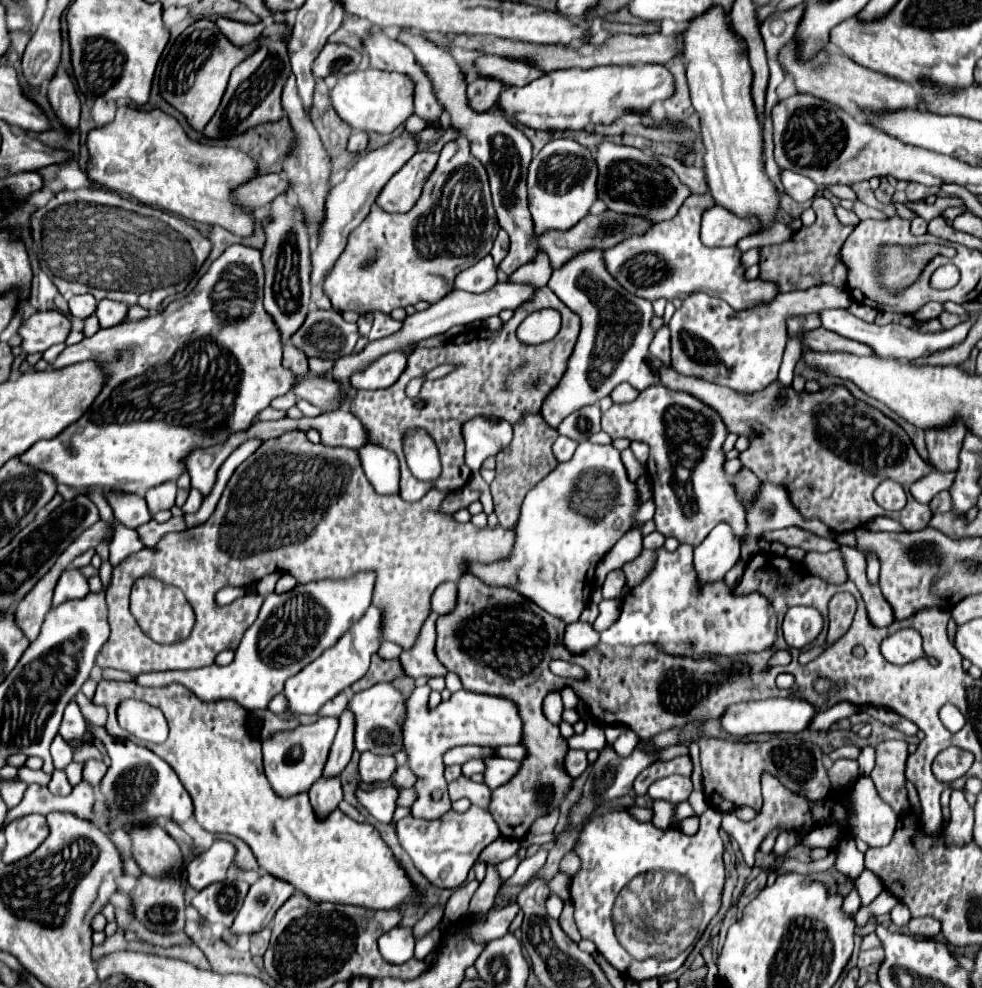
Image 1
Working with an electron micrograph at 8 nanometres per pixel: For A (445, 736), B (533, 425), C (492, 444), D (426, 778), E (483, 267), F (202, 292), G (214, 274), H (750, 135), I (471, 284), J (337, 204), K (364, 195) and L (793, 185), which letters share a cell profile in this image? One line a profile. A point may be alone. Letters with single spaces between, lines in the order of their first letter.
A D
B
C
E I
F G
H
J K
L

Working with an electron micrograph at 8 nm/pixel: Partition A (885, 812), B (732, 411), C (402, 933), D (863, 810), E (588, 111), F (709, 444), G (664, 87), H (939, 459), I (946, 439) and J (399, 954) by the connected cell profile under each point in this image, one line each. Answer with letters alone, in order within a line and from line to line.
A D
B
C J
E G
F
H I

